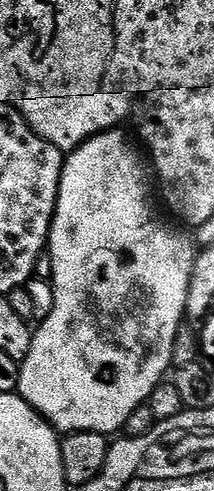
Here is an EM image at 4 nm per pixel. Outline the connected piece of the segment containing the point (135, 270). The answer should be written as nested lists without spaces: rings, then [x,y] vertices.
[[[120,131],[99,132],[96,136],[84,141],[79,148],[73,148],[71,152],[67,153],[60,179],[56,213],[52,219],[52,232],[48,236],[46,245],[47,255],[49,257],[52,255],[52,277],[50,277],[53,292],[52,308],[49,310],[48,316],[39,321],[40,329],[37,327],[33,331],[30,354],[26,354],[26,358],[20,364],[18,395],[60,434],[69,432],[116,434],[112,432],[118,431],[119,428],[123,429],[132,413],[139,407],[147,405],[152,391],[167,377],[164,375],[167,374],[168,367],[170,367],[169,372],[173,367],[175,338],[180,324],[185,323],[188,310],[188,287],[196,265],[197,245],[194,240],[194,245],[192,245],[192,240],[186,233],[171,228],[166,221],[156,217],[156,212],[152,209],[153,181],[150,179],[149,165],[146,163],[145,157],[144,160],[140,157],[139,150],[128,141],[127,134]]]

